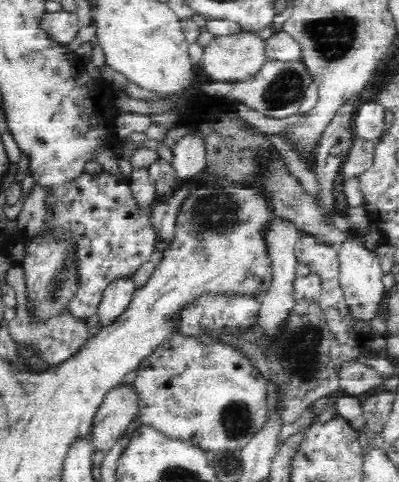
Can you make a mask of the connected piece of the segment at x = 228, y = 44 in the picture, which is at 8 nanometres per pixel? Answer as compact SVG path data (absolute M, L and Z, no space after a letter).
M249 31L233 32L229 34L215 34L213 38L203 47L203 55L199 62L202 72L207 74L213 83L230 83L245 80L253 76L263 62L265 56L264 40L259 39L256 33Z

